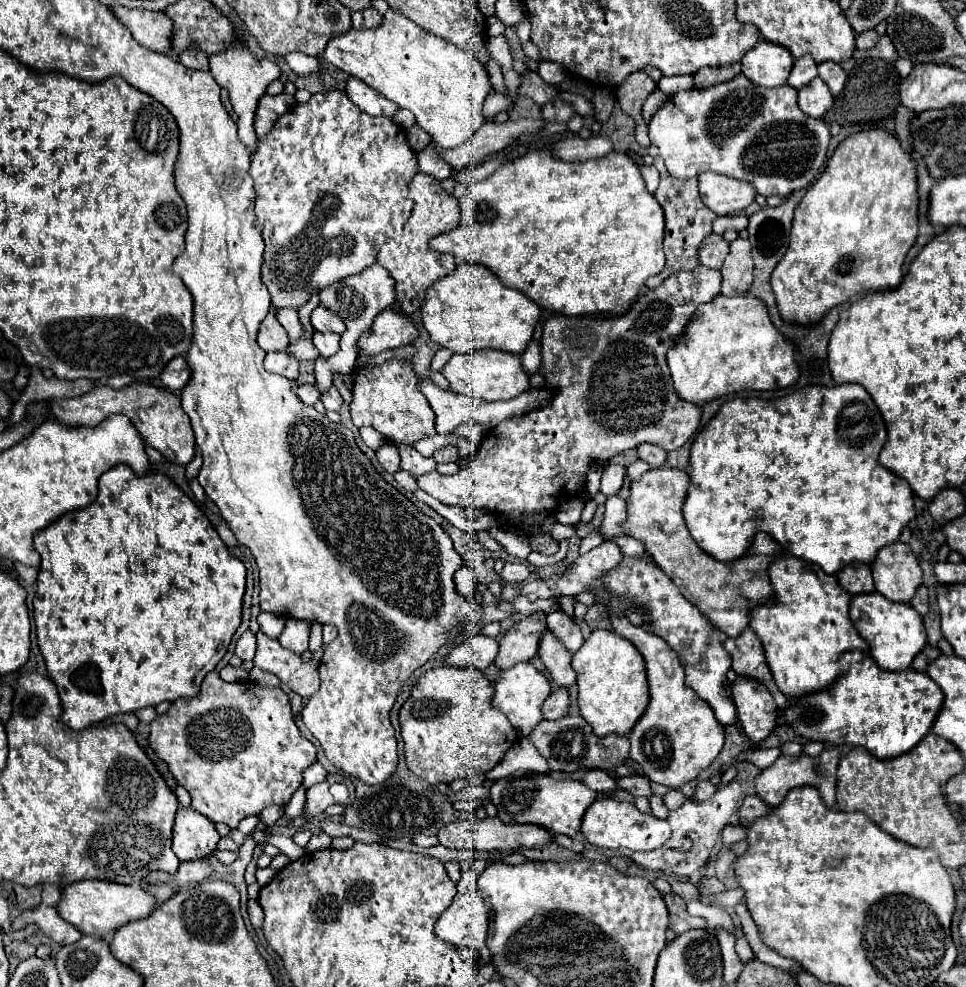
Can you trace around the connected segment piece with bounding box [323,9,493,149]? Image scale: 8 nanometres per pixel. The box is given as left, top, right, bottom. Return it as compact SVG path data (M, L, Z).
M393 9L385 13L383 23L377 29L349 29L347 33L333 37L327 43L323 57L341 71L365 81L369 87L395 101L399 107L409 109L415 115L417 125L425 129L431 135L433 145L437 143L437 147L441 149L453 149L465 143L485 123L483 101L493 89L485 65L479 63L471 51L459 49L445 39L427 33L415 21L407 19L401 13L395 13Z

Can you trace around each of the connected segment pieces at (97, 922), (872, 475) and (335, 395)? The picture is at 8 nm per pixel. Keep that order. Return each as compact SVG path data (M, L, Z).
M77 881L75 885L65 885L61 889L57 913L61 919L77 927L81 933L95 937L109 937L115 929L119 929L127 921L147 917L155 907L157 907L155 899L149 897L139 885L119 885L109 881Z
M843 383L843 385L835 385L835 387L809 385L809 387L797 389L781 399L759 399L759 397L743 399L743 397L737 397L737 399L723 403L721 409L717 411L717 415L697 433L697 437L691 445L691 469L689 469L691 485L689 485L687 501L683 505L683 513L685 513L685 521L687 521L691 537L705 553L709 553L711 557L715 557L719 561L735 561L735 559L743 557L743 553L747 553L755 533L765 531L771 537L775 537L775 541L779 545L783 545L787 553L791 553L803 561L817 563L829 575L839 573L839 569L843 569L843 565L849 565L851 561L863 561L863 563L871 565L871 561L875 561L875 557L877 557L877 551L895 543L899 539L903 527L915 519L915 505L913 505L911 487L907 485L905 479L895 477L889 469L881 467L877 461L879 451L881 451L883 443L887 441L885 433L887 433L885 421L877 409L877 405L869 397L869 393L857 383Z
M333 385L329 387L327 393L321 395L321 401L323 401L323 405L325 405L327 411L339 411L341 405L343 405L343 397L339 395L339 391Z

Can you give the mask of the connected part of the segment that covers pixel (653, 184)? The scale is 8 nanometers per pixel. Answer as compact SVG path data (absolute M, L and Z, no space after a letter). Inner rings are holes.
M653 165L651 167L641 167L641 175L643 175L645 183L647 183L647 191L653 193L657 189L657 185L659 185L659 171Z

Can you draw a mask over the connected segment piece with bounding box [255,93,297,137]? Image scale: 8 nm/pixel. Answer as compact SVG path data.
M281 93L281 95L263 95L261 101L259 101L259 107L257 107L257 113L255 113L255 131L259 137L267 135L277 117L287 113L289 109L293 109L297 105L294 97L287 95L287 93Z

